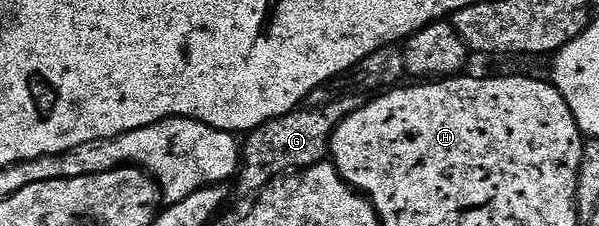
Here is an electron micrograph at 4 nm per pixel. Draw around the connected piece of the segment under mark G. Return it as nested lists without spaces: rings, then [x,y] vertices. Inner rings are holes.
[[[329,102],[326,106],[313,106],[310,110],[298,108],[288,114],[273,118],[262,126],[248,131],[246,142],[239,154],[239,179],[245,190],[260,192],[274,178],[316,166],[326,157],[331,146],[333,131],[346,116],[347,107],[341,102]]]

